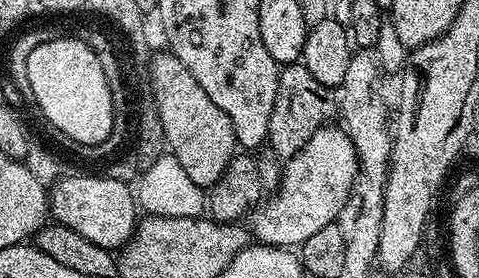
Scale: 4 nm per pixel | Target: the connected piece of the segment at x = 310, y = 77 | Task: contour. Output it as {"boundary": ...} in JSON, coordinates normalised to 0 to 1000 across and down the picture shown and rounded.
{"boundary":[[[633,223],[595,230],[580,281],[580,338],[572,353],[572,396],[564,396],[564,468],[557,529],[568,532],[589,568],[622,554],[658,471],[683,450],[706,403],[695,320],[672,309]]]}

